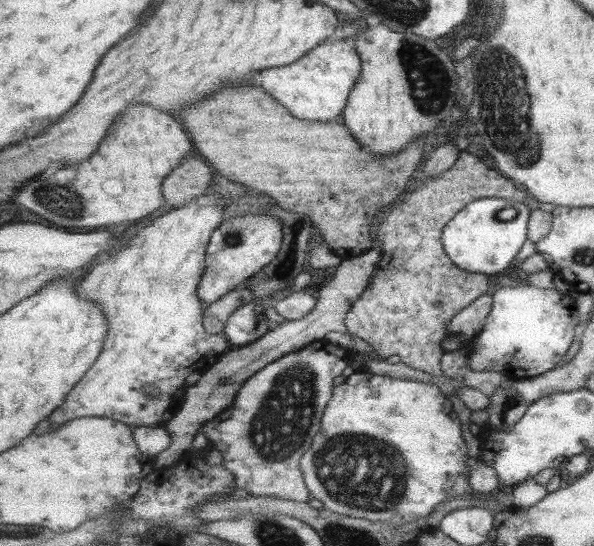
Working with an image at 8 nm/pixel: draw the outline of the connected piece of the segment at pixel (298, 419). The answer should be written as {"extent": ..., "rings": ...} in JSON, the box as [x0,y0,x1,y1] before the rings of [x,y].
{"extent":[201,338,348,501],"rings":[[[325,338],[314,341],[297,352],[269,363],[250,380],[245,381],[234,403],[207,421],[201,430],[207,445],[214,445],[222,455],[222,463],[235,475],[235,485],[254,496],[272,496],[292,501],[309,501],[311,493],[301,470],[301,459],[312,448],[314,437],[322,427],[329,401],[333,399],[334,379],[348,367],[348,349],[329,343]]]}

